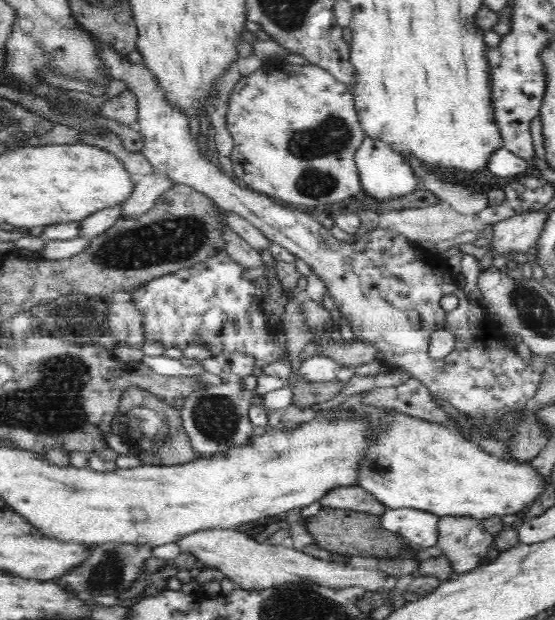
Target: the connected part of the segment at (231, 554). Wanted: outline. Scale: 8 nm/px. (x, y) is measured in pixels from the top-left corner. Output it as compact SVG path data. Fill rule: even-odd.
M230 529L197 531L185 535L176 541L183 553L193 553L201 564L217 567L219 571L234 582L236 588L243 590L259 590L278 587L290 582L309 581L313 584L329 588L361 587L365 592L389 592L396 589L397 577L383 570L361 569L345 563L335 563L317 559L315 555L307 555L292 548L289 543L270 545L267 542L257 543L255 539Z

